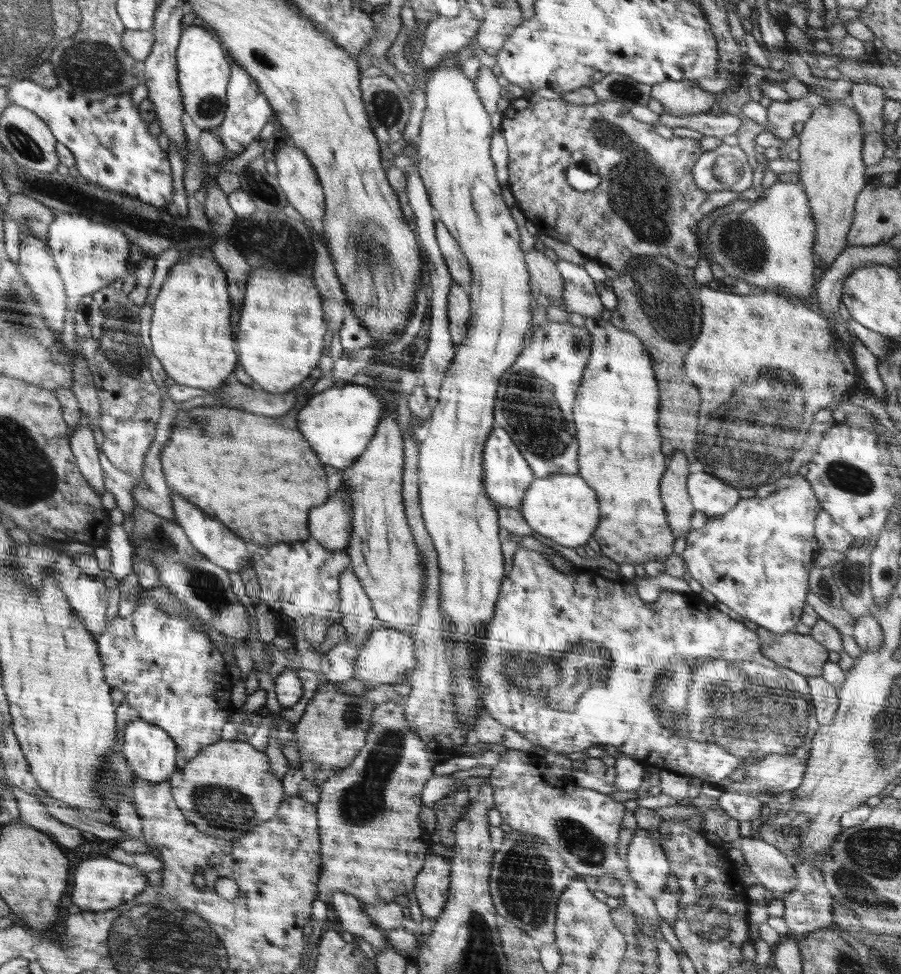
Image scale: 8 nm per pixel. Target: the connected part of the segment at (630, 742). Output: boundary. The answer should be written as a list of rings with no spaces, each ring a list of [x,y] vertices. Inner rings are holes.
[[[518,549],[514,553],[513,562],[512,570],[502,581],[494,618],[486,624],[483,633],[485,635],[481,636],[479,646],[484,651],[481,652],[475,668],[477,693],[494,720],[519,732],[548,752],[570,754],[585,751],[591,746],[600,746],[630,756],[634,754],[634,750],[642,750],[642,764],[646,763],[646,754],[658,754],[658,758],[662,758],[662,770],[698,777],[726,791],[732,790],[745,795],[777,795],[786,790],[796,790],[802,784],[806,764],[810,759],[811,742],[819,726],[814,705],[811,704],[807,677],[778,666],[773,660],[766,658],[759,650],[757,633],[748,630],[743,622],[737,622],[715,605],[709,607],[693,593],[662,590],[655,595],[655,601],[646,603],[638,596],[636,585],[632,582],[633,577],[610,582],[597,570],[562,572],[552,566],[547,556],[534,550]],[[737,769],[744,769],[747,773],[746,779],[740,783],[732,782],[728,778]]]

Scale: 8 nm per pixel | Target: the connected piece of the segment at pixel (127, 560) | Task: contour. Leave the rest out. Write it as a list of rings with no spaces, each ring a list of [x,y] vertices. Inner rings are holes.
[[[122,522],[110,526],[107,538],[110,558],[112,558],[112,566],[109,570],[113,577],[121,581],[132,573],[132,562],[137,554],[131,543],[130,534],[124,531]]]

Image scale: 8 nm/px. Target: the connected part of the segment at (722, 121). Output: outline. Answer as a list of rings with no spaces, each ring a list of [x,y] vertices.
[[[701,112],[690,116],[674,116],[663,113],[659,123],[670,128],[687,127],[699,131],[704,137],[717,137],[736,134],[741,126],[741,119],[736,114],[724,112],[720,115],[712,112]]]

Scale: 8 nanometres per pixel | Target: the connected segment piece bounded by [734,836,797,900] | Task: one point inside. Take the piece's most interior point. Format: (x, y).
(774, 871)

